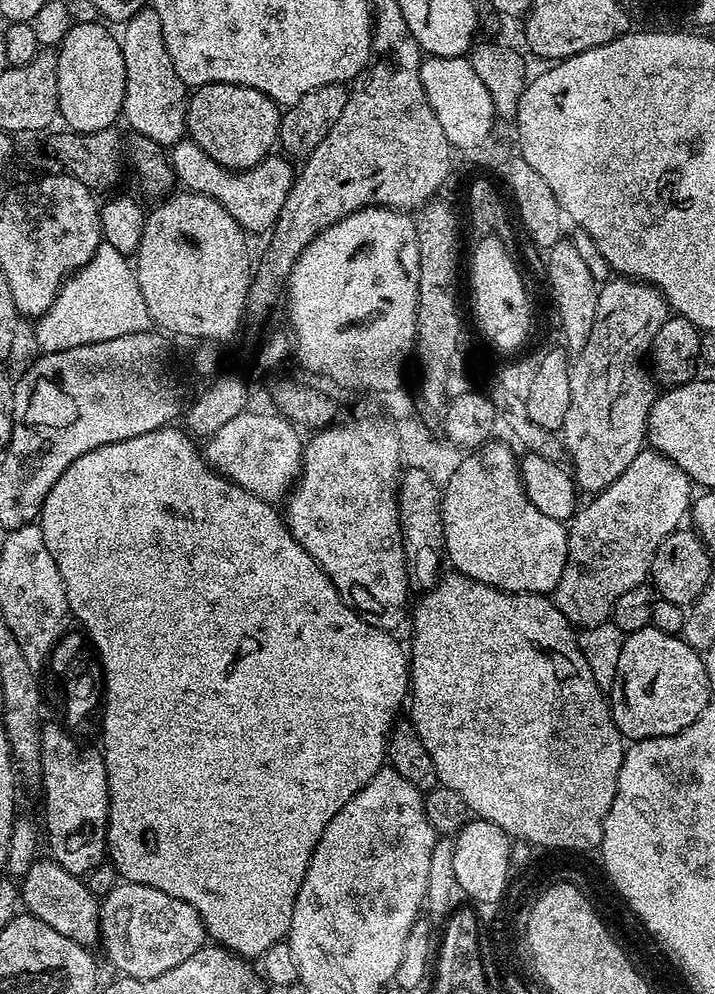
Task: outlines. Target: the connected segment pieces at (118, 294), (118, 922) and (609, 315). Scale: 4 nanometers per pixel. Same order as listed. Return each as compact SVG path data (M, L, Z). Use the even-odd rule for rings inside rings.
M103 242L90 260L61 284L52 304L35 324L36 344L41 353L106 342L110 338L122 338L122 334L146 332L153 327L152 315L146 310L146 298L142 298L133 265L118 254L114 246Z
M117 882L102 897L100 939L117 973L130 978L158 978L158 974L174 970L174 966L186 962L190 954L205 947L206 933L194 906L149 884Z
M613 278L600 288L598 306L594 314L594 330L586 338L586 346L575 353L568 374L568 409L562 429L567 459L572 460L570 471L581 493L595 494L610 487L646 444L648 415L652 409L654 391L653 377L646 367L646 353L654 342L654 334L662 330L670 309L664 295L652 284L637 282L631 278Z

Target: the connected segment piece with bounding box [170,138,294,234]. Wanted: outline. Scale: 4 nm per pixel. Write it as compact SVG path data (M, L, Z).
M183 138L171 146L170 159L181 189L200 192L204 196L214 198L214 202L221 204L230 214L230 218L234 218L234 222L238 222L248 234L264 231L267 233L275 225L292 189L293 161L280 154L268 155L253 168L237 170L214 162L214 158L203 152L192 139Z

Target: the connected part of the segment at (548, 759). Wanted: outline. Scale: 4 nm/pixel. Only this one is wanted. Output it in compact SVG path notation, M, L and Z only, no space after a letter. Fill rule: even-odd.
M452 570L449 573L449 576L446 576L446 574L441 575L436 584L419 597L421 600L417 604L415 601L410 612L410 624L412 620L412 648L410 644L410 708L412 704L412 716L410 716L410 722L414 726L418 738L422 738L422 746L426 746L430 758L434 758L437 781L443 787L458 793L462 798L462 802L466 802L468 811L473 817L494 822L503 832L508 833L509 837L515 838L517 841L521 841L526 836L532 836L532 840L539 840L540 844L544 845L596 844L596 836L600 836L600 816L604 816L605 810L610 810L610 806L614 802L616 779L618 778L618 770L622 770L622 758L624 757L626 741L614 722L610 700L605 689L600 688L598 682L594 682L594 674L590 674L590 666L586 666L586 658L580 649L577 629L562 614L562 610L558 610L555 599L549 598L547 595L539 592L503 592L501 588L495 588L492 584L483 584L474 578L462 575L461 572Z

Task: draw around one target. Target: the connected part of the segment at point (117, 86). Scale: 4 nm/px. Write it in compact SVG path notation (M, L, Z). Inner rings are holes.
M73 23L58 45L59 115L69 129L77 134L101 132L113 127L123 113L126 98L126 63L121 41L103 23Z

